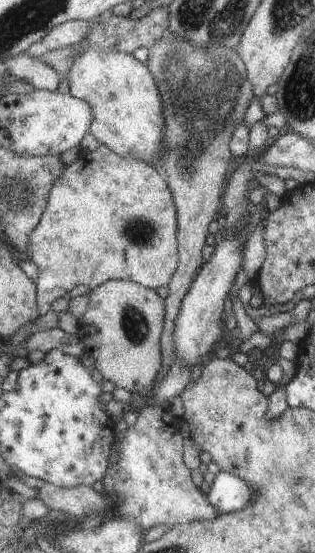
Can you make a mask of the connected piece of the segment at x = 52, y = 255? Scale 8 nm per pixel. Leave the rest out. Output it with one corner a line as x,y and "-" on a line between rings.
106,145
95,151
83,150
82,158
65,165
46,201
42,218
29,236
26,252
28,259
38,266
35,287
40,316
48,312
55,300
80,284
92,289
114,278
156,290
171,281
179,261
178,215
167,182
152,165
116,154

